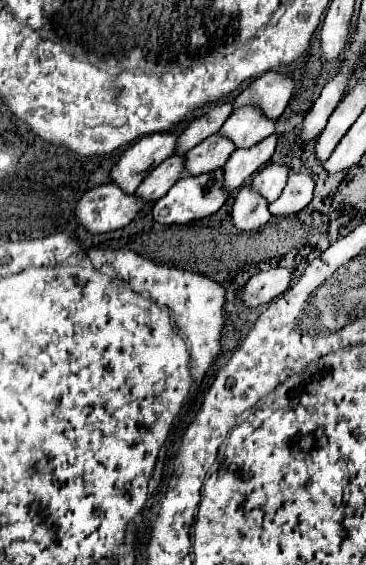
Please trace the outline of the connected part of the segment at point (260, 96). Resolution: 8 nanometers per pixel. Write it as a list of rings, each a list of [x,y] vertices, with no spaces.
[[[271,70],[269,74],[263,74],[255,82],[251,82],[235,98],[235,108],[253,104],[253,106],[259,106],[263,110],[263,114],[277,120],[283,114],[283,110],[287,108],[289,100],[293,98],[293,90],[295,90],[293,76]]]

